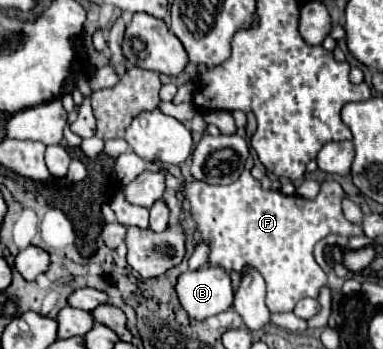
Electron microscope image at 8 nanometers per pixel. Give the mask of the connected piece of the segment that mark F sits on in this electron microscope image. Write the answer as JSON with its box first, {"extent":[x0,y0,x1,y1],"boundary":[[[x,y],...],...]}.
{"extent":[116,152,362,312],"boundary":[[[126,152],[116,160],[116,176],[122,184],[128,184],[124,188],[128,202],[138,204],[138,206],[146,206],[150,208],[152,202],[160,200],[166,186],[174,188],[174,190],[182,190],[184,198],[188,198],[188,208],[192,214],[192,220],[198,224],[200,234],[204,238],[204,242],[210,244],[210,264],[218,264],[224,270],[236,270],[240,272],[244,266],[254,266],[266,280],[266,306],[270,308],[270,312],[286,312],[286,310],[294,310],[296,302],[310,296],[310,298],[318,298],[318,290],[326,284],[326,274],[324,270],[320,270],[320,266],[314,260],[314,244],[322,238],[326,238],[330,232],[332,234],[342,234],[342,236],[360,236],[362,228],[348,222],[342,214],[342,198],[344,198],[344,190],[340,188],[338,182],[324,182],[320,188],[320,194],[314,200],[306,200],[302,196],[286,196],[282,192],[276,190],[262,190],[260,182],[248,172],[244,170],[242,176],[228,184],[228,186],[212,186],[206,182],[190,182],[190,184],[180,184],[174,176],[170,176],[166,170],[162,172],[150,172],[150,170],[164,170],[158,164],[148,164],[144,162],[140,156],[136,156],[134,152]]]}

